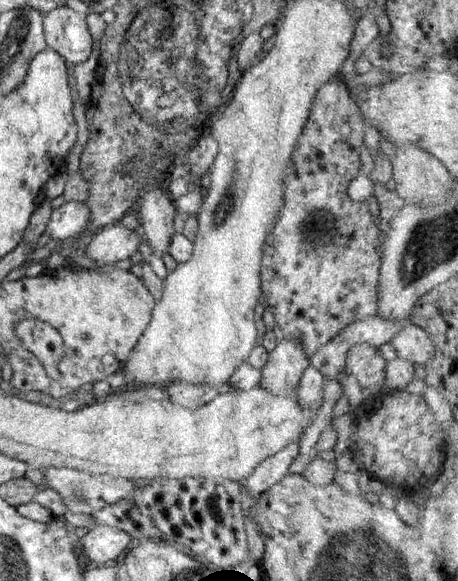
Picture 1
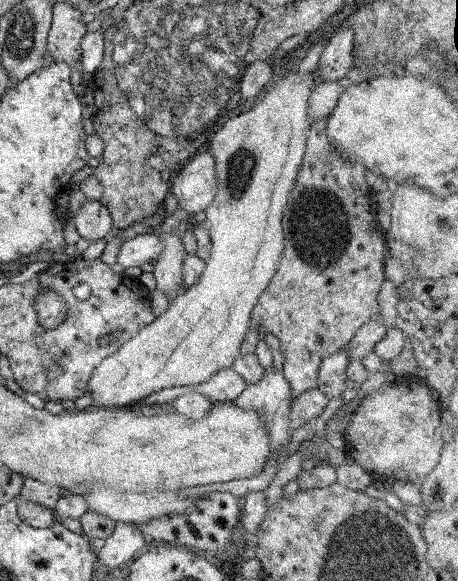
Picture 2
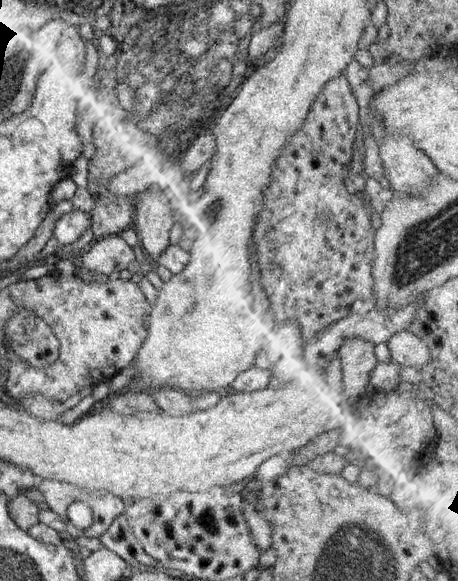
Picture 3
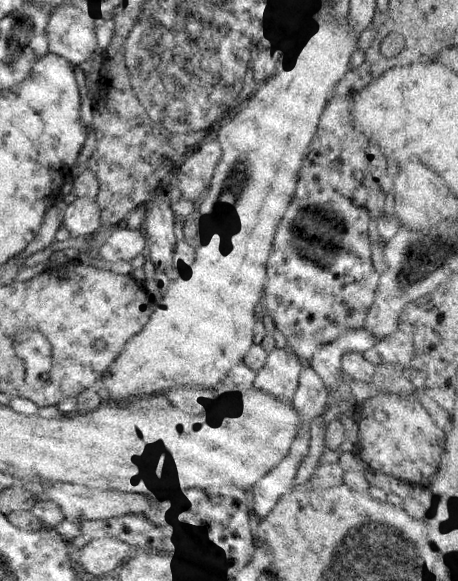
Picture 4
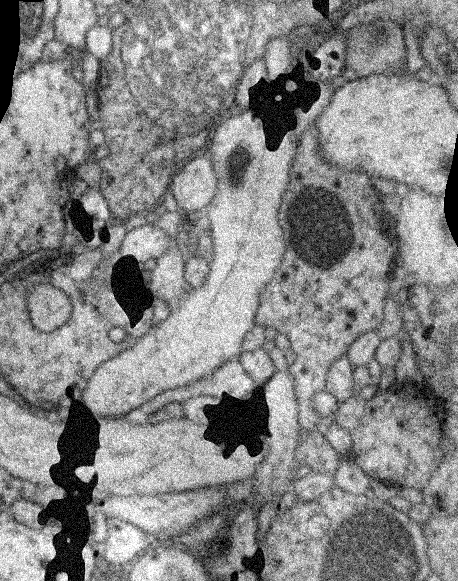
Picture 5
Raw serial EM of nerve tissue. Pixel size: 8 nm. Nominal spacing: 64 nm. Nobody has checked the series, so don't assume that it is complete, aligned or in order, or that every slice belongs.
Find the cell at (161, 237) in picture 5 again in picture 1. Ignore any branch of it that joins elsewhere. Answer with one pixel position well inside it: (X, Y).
(115, 243)

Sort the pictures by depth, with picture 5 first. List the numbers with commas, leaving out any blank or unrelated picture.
5, 2, 4, 1, 3

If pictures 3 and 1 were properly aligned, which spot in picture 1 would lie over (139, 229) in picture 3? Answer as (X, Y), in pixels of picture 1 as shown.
(140, 214)

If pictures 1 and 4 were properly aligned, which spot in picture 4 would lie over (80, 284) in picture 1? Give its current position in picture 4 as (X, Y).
(79, 286)

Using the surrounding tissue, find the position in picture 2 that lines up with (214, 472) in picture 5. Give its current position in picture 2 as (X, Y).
(214, 469)

